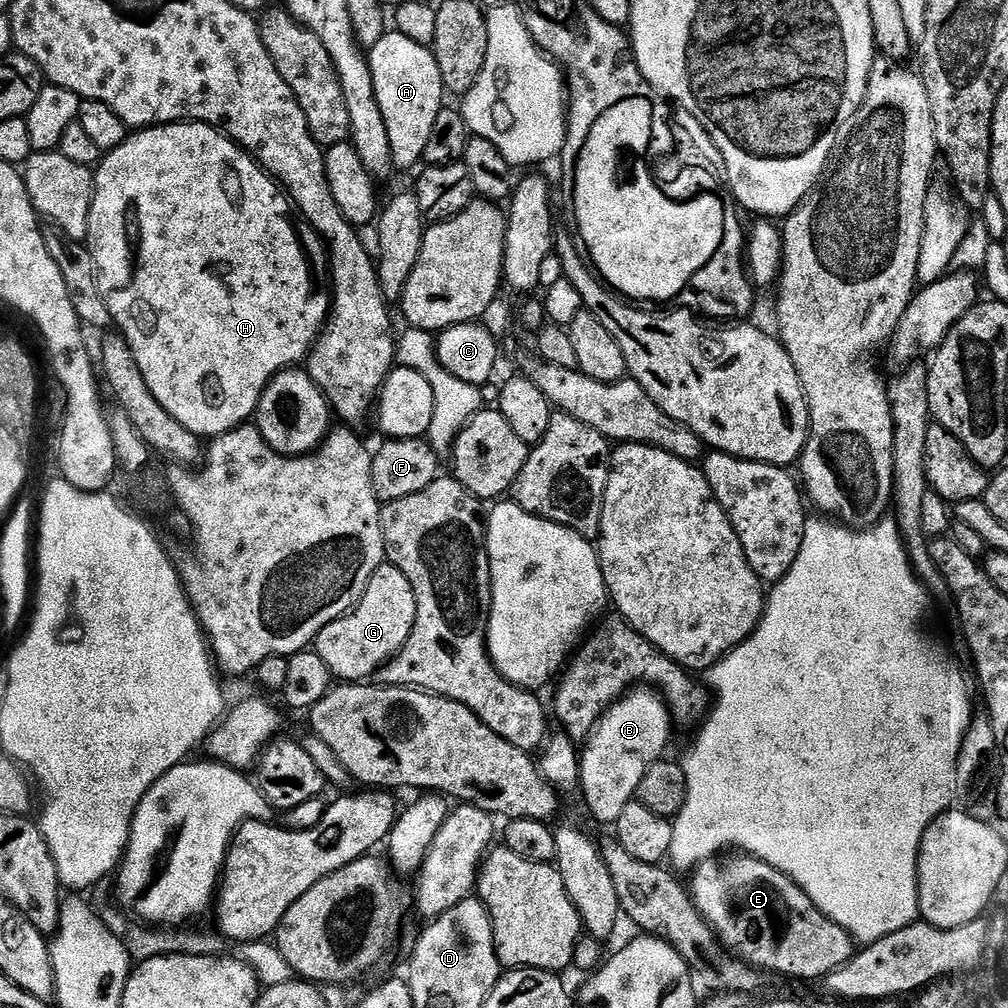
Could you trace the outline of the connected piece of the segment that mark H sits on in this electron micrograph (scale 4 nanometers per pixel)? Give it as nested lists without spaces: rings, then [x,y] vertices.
[[[181,122],[179,124],[162,124],[154,128],[145,128],[129,135],[128,139],[122,142],[122,146],[118,146],[114,151],[107,153],[103,159],[100,169],[97,167],[94,172],[94,191],[92,193],[92,205],[90,206],[90,218],[88,219],[86,247],[92,251],[92,257],[96,263],[98,286],[102,298],[112,315],[113,325],[118,329],[119,335],[123,336],[124,341],[130,346],[130,350],[134,350],[134,359],[138,361],[138,367],[142,370],[142,378],[146,378],[146,386],[150,386],[150,394],[154,394],[154,398],[158,398],[158,402],[162,402],[162,406],[166,406],[166,410],[170,414],[174,414],[174,418],[178,418],[178,422],[182,422],[182,426],[186,426],[186,430],[190,430],[197,438],[204,438],[204,436],[215,438],[235,428],[241,428],[255,417],[256,408],[260,404],[260,399],[268,383],[279,372],[283,372],[285,368],[295,368],[307,361],[308,354],[311,352],[313,344],[316,343],[316,337],[323,332],[330,315],[329,293],[327,291],[325,291],[326,293],[319,292],[318,289],[312,288],[315,286],[316,280],[312,277],[312,268],[308,265],[308,256],[304,253],[299,238],[296,237],[296,228],[292,225],[291,218],[288,217],[290,201],[284,189],[257,164],[249,152],[245,152],[240,145],[235,144],[219,128],[208,122]]]

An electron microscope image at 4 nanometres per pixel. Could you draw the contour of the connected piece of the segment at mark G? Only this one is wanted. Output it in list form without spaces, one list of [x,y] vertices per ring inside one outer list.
[[[382,563],[370,578],[362,598],[342,618],[318,633],[314,651],[340,682],[364,682],[375,677],[380,669],[399,652],[410,638],[416,621],[414,586],[398,566]]]

